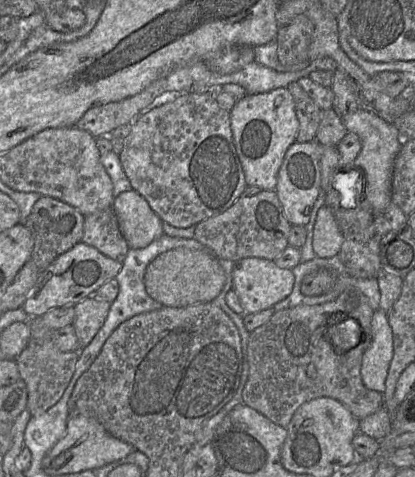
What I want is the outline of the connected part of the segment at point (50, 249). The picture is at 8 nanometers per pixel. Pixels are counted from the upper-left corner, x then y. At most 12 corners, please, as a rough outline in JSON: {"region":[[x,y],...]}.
{"region":[[41,196],[25,221],[40,272],[82,240],[85,216]]}

